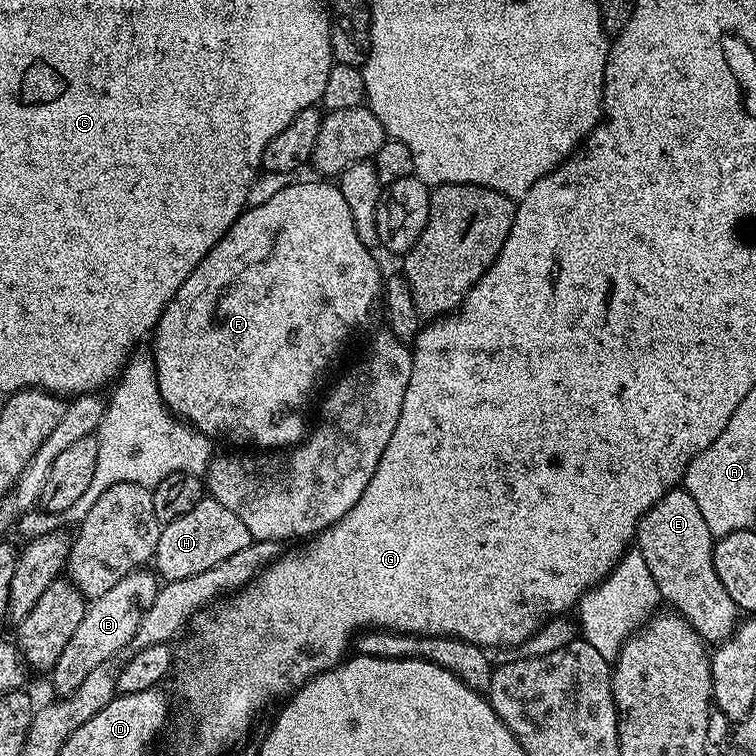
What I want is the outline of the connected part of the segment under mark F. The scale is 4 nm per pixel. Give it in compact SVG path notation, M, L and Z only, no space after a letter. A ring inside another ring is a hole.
M324 178L304 180L301 184L289 182L274 198L267 202L254 204L244 212L226 230L226 234L213 248L194 266L194 270L178 286L174 298L162 310L160 320L151 337L150 351L156 363L156 381L158 390L168 411L181 421L193 425L197 432L203 432L209 438L225 436L236 444L257 444L260 450L287 450L305 439L309 431L308 403L312 400L312 391L316 383L324 376L324 371L332 364L332 359L340 352L340 347L372 320L372 311L382 296L382 276L376 265L373 249L362 246L358 238L358 230L354 230L354 217L350 214L350 206L346 206L346 198L342 198L339 187Z

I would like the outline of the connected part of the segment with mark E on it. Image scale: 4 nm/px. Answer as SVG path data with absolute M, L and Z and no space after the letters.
M682 486L671 488L641 518L634 541L642 558L646 558L646 567L658 586L661 601L673 604L676 607L673 609L689 620L705 642L725 640L738 623L734 598L726 594L726 586L722 586L718 570L714 570L713 543L712 531L706 526L706 518L702 518L702 510L698 510L698 502Z

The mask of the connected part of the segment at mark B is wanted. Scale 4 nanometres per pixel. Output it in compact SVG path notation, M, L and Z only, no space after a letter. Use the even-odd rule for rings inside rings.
M150 568L136 569L122 578L106 594L95 597L84 611L82 622L70 642L66 644L58 662L52 668L50 679L59 697L65 697L82 686L82 681L98 666L114 660L114 656L131 645L142 615L153 605L160 589L157 573Z

